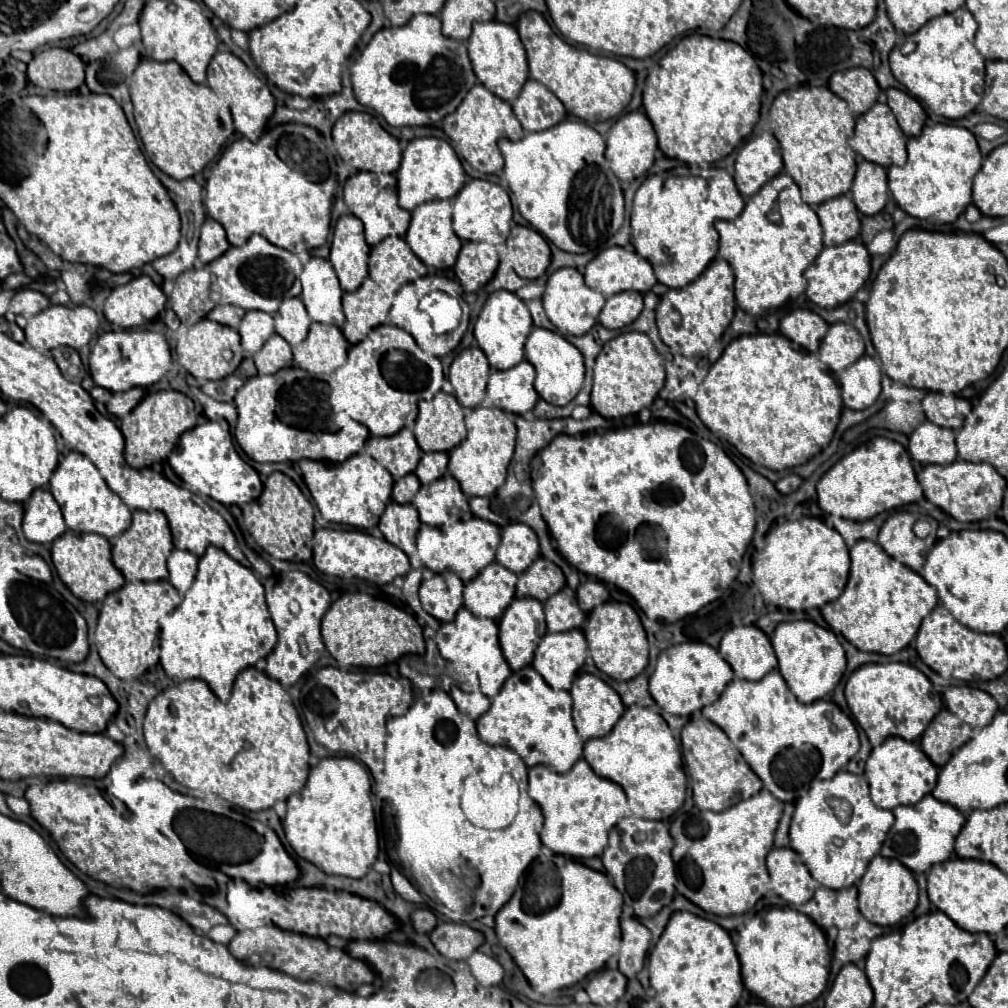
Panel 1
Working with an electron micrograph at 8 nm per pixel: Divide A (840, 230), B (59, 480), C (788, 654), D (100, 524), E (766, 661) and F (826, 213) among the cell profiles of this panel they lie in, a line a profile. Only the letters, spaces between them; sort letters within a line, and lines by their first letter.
A F
B D
C
E

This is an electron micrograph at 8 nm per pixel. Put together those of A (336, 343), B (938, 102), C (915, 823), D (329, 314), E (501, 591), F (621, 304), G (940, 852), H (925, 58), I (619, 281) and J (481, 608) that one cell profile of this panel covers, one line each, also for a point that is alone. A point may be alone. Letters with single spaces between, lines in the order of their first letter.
A
B H
C G
D
E J
F
I

